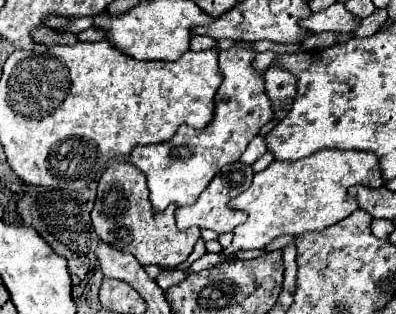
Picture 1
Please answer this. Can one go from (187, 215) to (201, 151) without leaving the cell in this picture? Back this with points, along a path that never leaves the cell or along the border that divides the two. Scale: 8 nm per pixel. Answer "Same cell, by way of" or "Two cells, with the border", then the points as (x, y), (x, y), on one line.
Two cells, with the border (177, 207), (194, 204), (200, 197), (200, 194), (203, 194), (204, 190), (208, 189), (210, 182), (224, 169), (224, 166), (240, 161)

